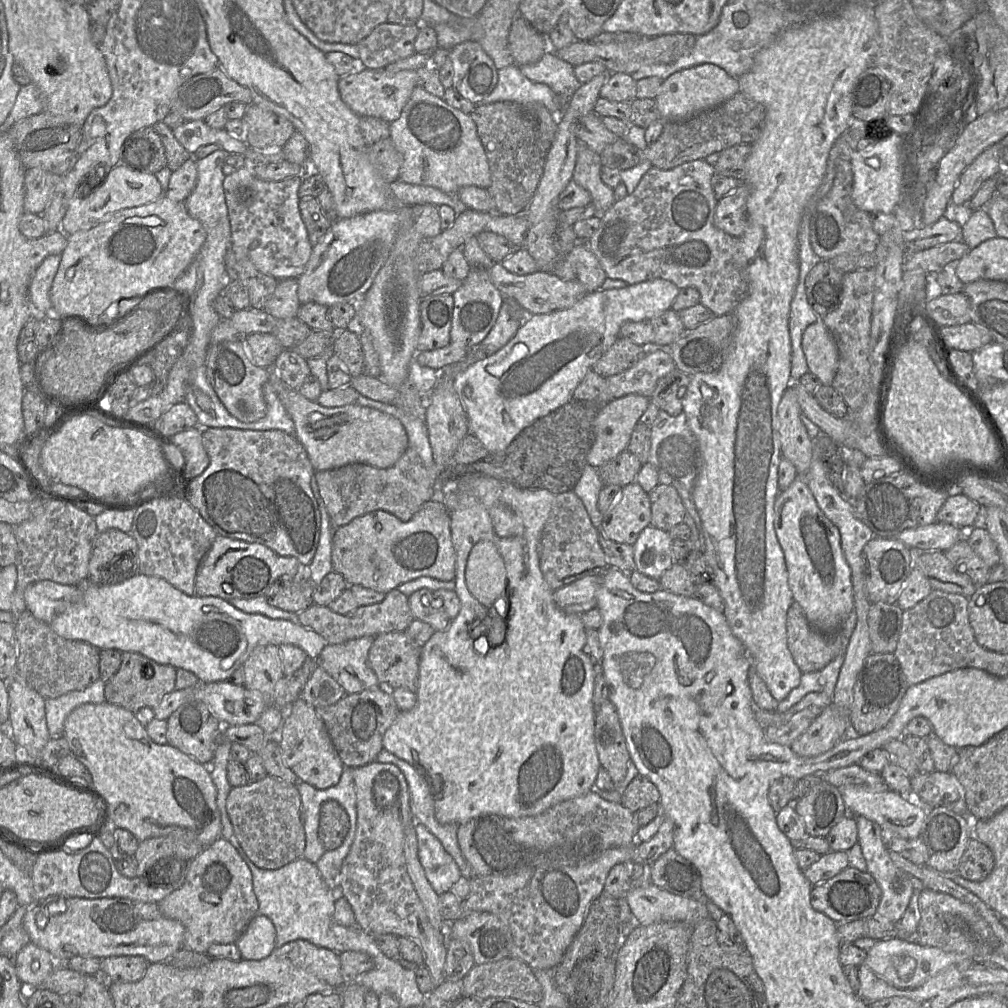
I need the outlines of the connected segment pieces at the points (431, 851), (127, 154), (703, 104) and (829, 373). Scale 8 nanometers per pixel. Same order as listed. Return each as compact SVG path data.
M415 822L418 844L418 859L425 877L435 893L440 896L450 891L461 873L455 860L448 854L441 842L420 822Z
M153 127L140 128L126 138L119 164L152 174L167 166L163 143Z
M705 63L678 71L668 77L655 98L663 121L683 121L715 108L740 92L738 78L717 65Z
M822 319L806 328L802 348L809 372L815 374L823 385L831 385L838 368L839 352Z

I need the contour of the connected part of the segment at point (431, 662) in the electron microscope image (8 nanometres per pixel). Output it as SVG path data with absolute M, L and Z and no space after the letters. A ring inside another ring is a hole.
M466 475L455 483L464 483L464 492L469 494L469 496L461 498L460 506L450 510L450 532L456 554L454 591L460 601L460 611L451 620L445 630L435 631L421 647L418 685L416 689L417 702L410 710L400 711L395 721L386 730L382 744L384 749L423 772L434 800L435 818L441 824L455 823L459 825L484 814L495 814L508 818L535 816L562 801L584 795L593 790L598 771L601 767L595 747L595 715L592 702L596 666L587 654L585 627L580 618L581 614L567 614L556 605L553 599L553 591L546 583L540 570L540 539L556 495L546 489L520 488L488 475ZM495 503L505 503L521 517L524 525L522 535L513 537L499 537L496 535L488 512L489 507ZM480 540L490 540L494 543L504 561L506 569L506 589L490 608L481 605L471 595L465 582L465 567L468 554L472 547ZM490 622L492 622L490 631L500 633L501 638L497 642L497 639L491 640L492 637L486 636L489 640L487 652L480 654L474 649L474 641L481 637L481 635L474 639L471 635L471 630L474 626L490 624Z

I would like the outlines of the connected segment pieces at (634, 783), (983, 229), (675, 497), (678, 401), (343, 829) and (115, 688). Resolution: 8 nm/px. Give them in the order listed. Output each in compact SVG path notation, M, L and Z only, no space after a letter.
M636 775L621 794L621 804L635 813L653 804L659 804L657 787L645 776Z
M984 208L955 219L962 226L962 241L971 249L997 236L994 223Z
M659 483L649 492L651 503L650 525L664 531L683 523L687 513L678 491L672 485Z
M674 369L658 381L650 402L671 416L679 415L683 412L682 399L690 380L691 376Z
M327 800L320 808L318 838L325 851L340 847L350 828L349 816L335 800Z
M136 652L121 653L121 664L118 671L105 682L105 702L123 707L132 713L136 713L143 707L155 708L166 694L174 690L176 668L159 664Z

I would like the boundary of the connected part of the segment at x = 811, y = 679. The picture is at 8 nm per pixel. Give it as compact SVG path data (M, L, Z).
M842 654L818 671L802 673L800 684L778 703L776 710L781 713L786 712L812 692L824 692L833 696L844 661L845 654Z

